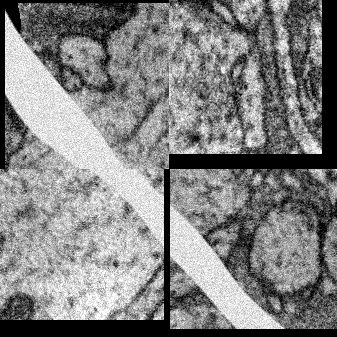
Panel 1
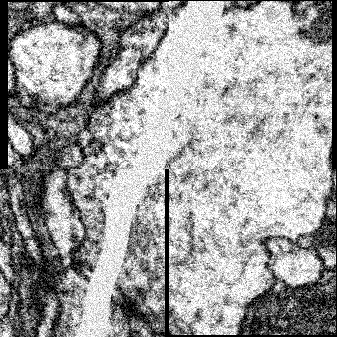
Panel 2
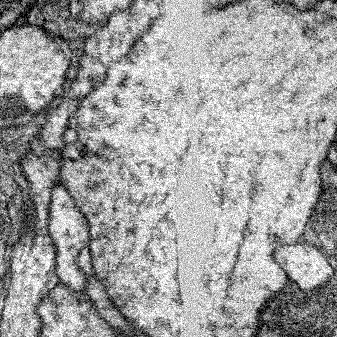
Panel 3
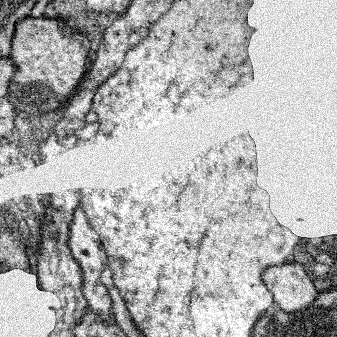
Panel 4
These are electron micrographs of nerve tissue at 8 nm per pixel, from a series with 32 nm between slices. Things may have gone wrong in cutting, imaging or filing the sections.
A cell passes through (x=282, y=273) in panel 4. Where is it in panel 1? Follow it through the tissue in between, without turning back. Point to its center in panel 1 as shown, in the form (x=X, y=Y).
(x=87, y=56)

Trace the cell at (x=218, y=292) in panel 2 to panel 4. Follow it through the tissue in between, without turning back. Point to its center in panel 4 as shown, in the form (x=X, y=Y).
(x=209, y=182)

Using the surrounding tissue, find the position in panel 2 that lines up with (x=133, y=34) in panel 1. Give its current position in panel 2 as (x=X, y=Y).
(x=242, y=287)

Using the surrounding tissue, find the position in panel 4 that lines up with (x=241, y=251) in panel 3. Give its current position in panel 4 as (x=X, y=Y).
(x=228, y=269)

